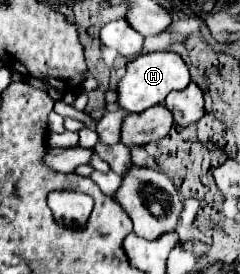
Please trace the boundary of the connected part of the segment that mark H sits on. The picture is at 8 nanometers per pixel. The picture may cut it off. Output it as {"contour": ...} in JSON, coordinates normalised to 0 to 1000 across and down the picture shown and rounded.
{"contour":[[[621,190],[579,197],[529,234],[521,277],[479,314],[488,336],[488,380],[521,394],[529,409],[596,409],[646,380],[671,380],[688,350],[721,328],[763,328],[788,314],[788,255],[746,197],[729,190]]]}

